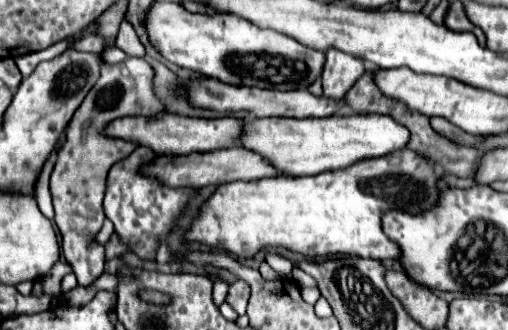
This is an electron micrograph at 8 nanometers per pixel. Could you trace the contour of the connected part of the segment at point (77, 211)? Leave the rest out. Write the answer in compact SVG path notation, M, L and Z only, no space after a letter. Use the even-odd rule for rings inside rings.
M126 58L120 64L108 64L100 60L100 78L96 86L88 92L80 108L74 112L68 128L66 140L56 154L56 164L50 176L50 192L56 212L56 224L62 234L62 254L72 266L78 284L90 286L104 272L104 246L96 244L96 234L102 228L102 196L106 190L106 176L114 162L124 160L132 154L138 144L126 140L112 140L104 136L104 124L120 116L142 116L142 114L162 114L166 110L164 102L154 94L154 68L144 58ZM106 88L136 88L136 90L106 90Z

